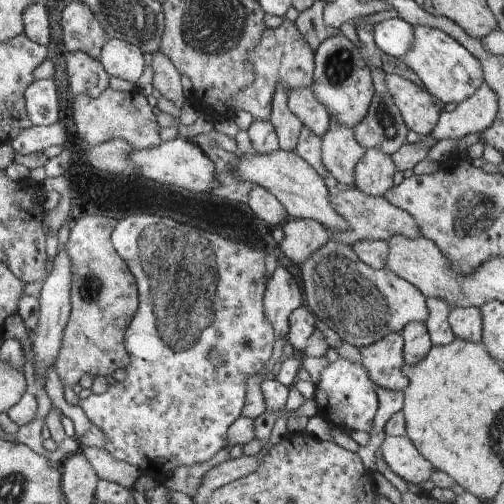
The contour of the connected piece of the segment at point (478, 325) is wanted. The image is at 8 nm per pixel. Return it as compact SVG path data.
M452 307L449 323L456 337L470 342L482 341L483 322L479 307Z

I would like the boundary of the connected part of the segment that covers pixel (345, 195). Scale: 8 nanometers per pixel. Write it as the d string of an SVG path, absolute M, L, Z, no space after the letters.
M344 190L344 192L333 192L332 200L330 200L332 208L340 214L347 223L347 229L344 234L330 234L331 240L338 240L348 245L353 245L358 240L388 240L394 235L402 235L406 238L415 239L420 237L420 228L416 224L416 220L412 218L412 214L408 214L406 210L390 204L383 195L368 196L361 190Z

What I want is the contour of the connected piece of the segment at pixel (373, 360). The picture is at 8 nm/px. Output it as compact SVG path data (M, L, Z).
M390 332L374 344L360 347L361 364L374 384L388 390L406 390L408 376L402 372L404 338L401 332Z

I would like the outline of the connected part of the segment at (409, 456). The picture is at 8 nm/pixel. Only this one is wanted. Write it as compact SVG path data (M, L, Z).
M406 434L397 437L386 435L379 449L382 450L386 464L402 480L417 485L430 485L434 466L418 452Z

